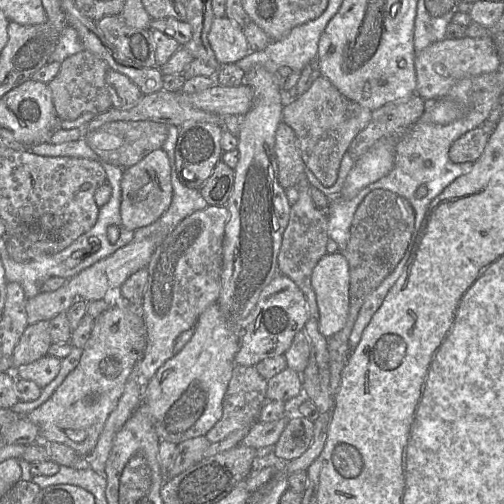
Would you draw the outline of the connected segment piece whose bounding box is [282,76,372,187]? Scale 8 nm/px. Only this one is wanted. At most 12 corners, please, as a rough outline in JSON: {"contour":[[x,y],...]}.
{"contour":[[323,76],[289,101],[305,167],[325,187],[371,118]]}

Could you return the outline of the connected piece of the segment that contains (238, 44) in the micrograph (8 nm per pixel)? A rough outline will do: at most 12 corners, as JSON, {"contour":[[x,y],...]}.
{"contour":[[214,17],[208,41],[220,65],[250,52],[243,29]]}

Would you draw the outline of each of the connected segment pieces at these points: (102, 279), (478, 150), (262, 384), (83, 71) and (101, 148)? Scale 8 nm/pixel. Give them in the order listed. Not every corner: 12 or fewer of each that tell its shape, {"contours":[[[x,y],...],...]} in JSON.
{"contours":[[[163,235],[132,241],[27,299],[28,325],[110,299],[148,266]],[[476,127],[451,145],[455,164],[475,163],[490,132]],[[236,365],[221,419],[205,435],[219,442],[251,427],[267,402],[267,380]],[[83,50],[48,83],[56,115],[112,108],[104,60]],[[113,121],[86,132],[101,159],[126,169],[162,149],[168,125]]]}

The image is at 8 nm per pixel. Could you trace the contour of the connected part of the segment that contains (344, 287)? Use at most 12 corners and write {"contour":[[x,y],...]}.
{"contour":[[326,254],[311,276],[319,331],[331,338],[349,310],[349,265]]}

